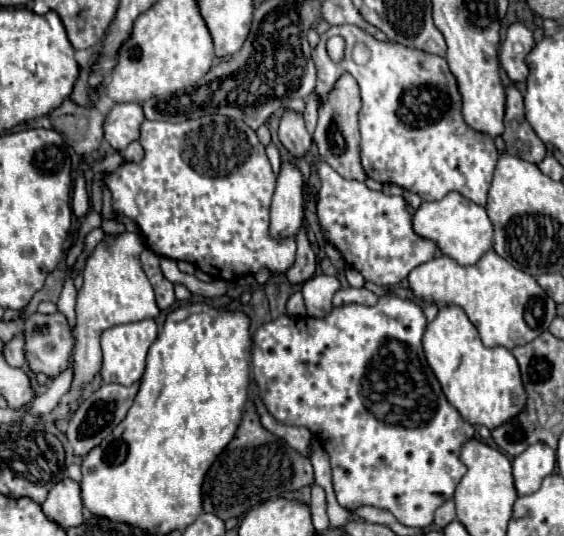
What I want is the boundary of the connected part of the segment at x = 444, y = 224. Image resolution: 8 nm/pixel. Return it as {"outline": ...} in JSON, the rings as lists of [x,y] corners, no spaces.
{"outline":[[[449,192],[437,202],[423,202],[413,216],[413,230],[417,236],[431,240],[441,250],[441,254],[453,258],[461,266],[475,264],[485,252],[491,250],[493,240],[493,224],[485,208],[473,204],[459,192]]]}

